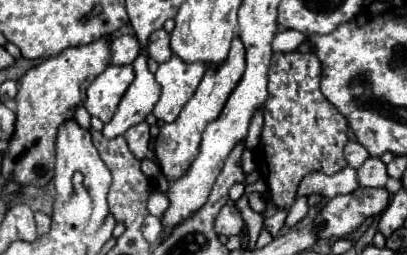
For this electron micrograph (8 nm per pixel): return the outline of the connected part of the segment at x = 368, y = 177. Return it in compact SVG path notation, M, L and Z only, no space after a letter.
M367 158L365 164L357 170L357 182L363 188L383 188L387 182L387 172L385 172L385 164L381 162L381 158Z

